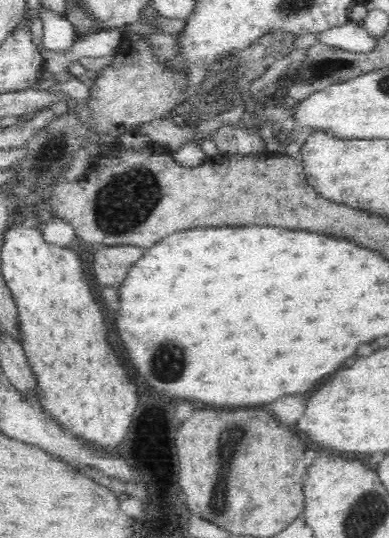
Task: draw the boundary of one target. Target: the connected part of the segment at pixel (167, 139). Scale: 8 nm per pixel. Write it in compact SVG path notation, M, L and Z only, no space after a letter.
M171 118L153 119L151 122L137 126L136 130L148 135L151 142L164 149L175 150L193 140L194 128L191 124L180 127Z

